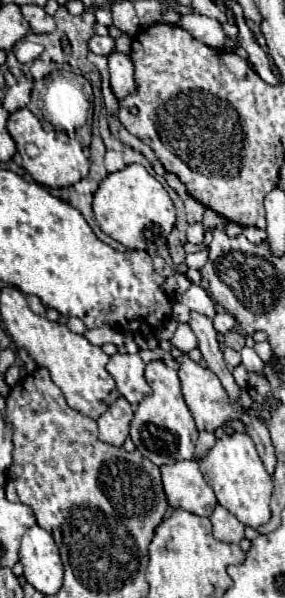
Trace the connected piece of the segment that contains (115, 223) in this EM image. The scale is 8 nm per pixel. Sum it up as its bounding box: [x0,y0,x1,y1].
[93,163,175,257]

